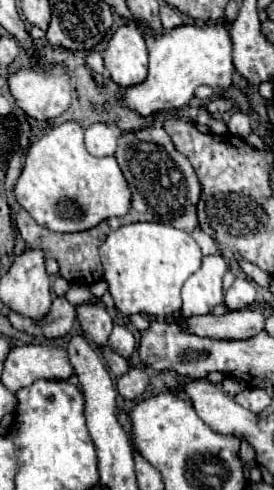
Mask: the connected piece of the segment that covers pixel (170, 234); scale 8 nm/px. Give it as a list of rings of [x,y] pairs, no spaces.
[[[130,223],[130,225],[122,225],[116,231],[112,231],[106,241],[100,247],[100,259],[104,265],[104,279],[108,281],[110,293],[114,297],[116,309],[130,317],[136,313],[148,315],[148,317],[172,317],[172,315],[180,315],[180,307],[182,307],[182,299],[180,299],[180,289],[184,285],[184,281],[196,273],[200,269],[202,263],[202,251],[198,247],[198,243],[192,239],[190,233],[176,229],[172,225],[164,225],[164,223]]]

